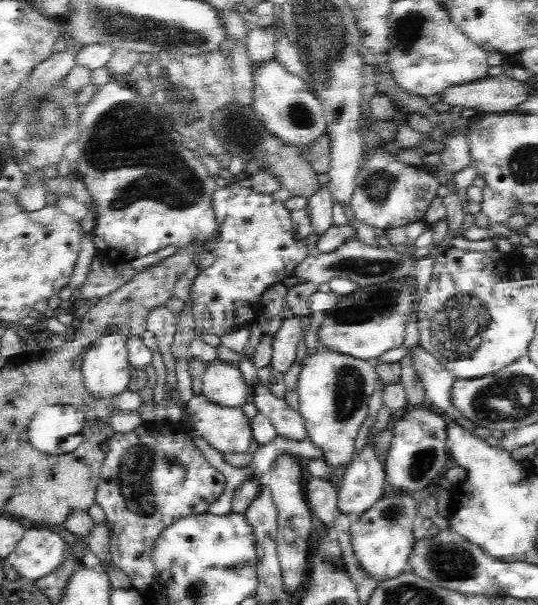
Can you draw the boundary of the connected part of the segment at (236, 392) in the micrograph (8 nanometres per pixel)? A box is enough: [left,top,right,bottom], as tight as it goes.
[201,358,249,409]

